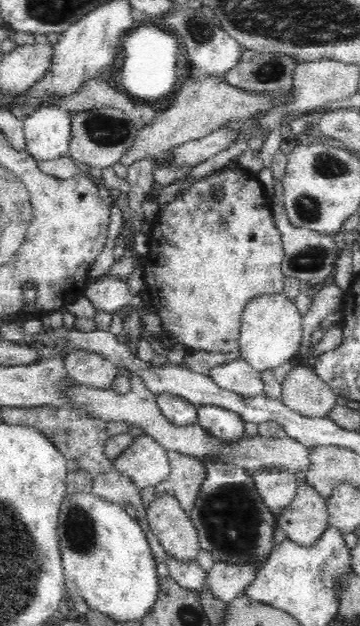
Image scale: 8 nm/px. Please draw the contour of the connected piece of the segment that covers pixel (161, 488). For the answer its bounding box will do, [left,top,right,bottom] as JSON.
[154,451,207,513]

